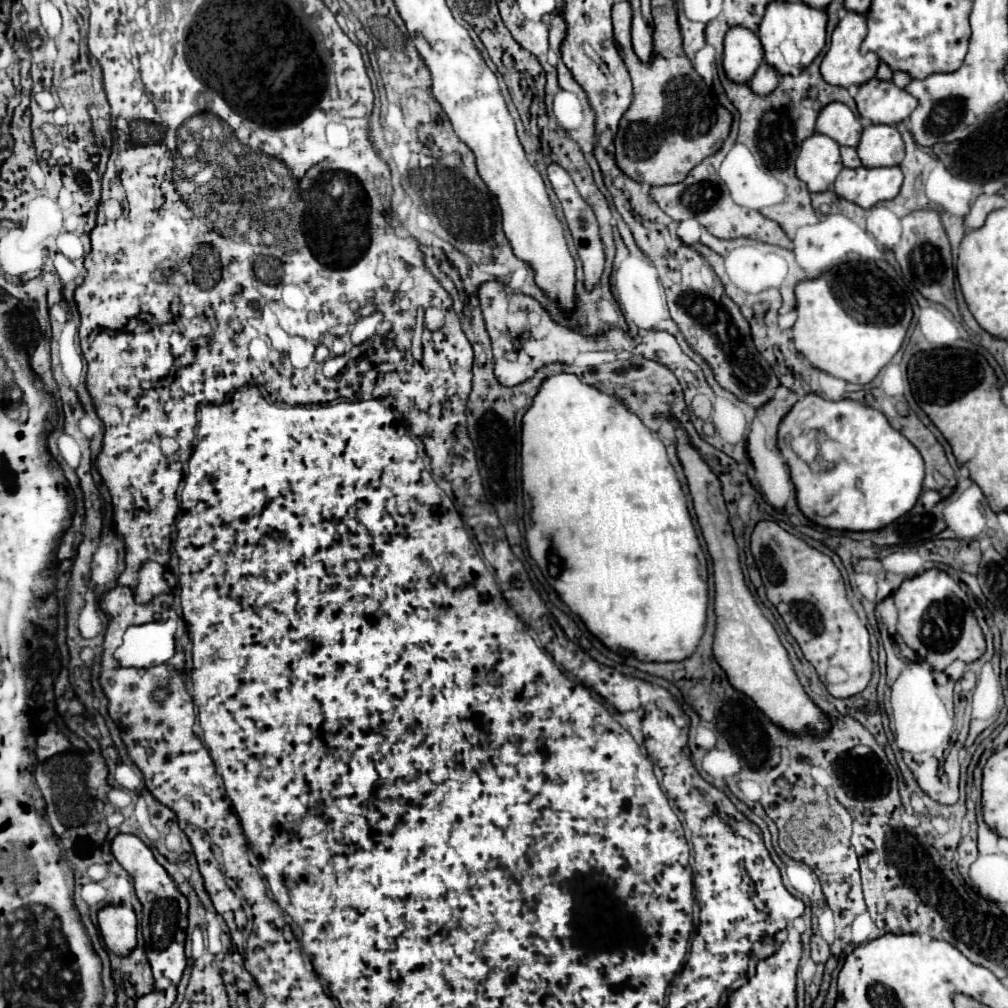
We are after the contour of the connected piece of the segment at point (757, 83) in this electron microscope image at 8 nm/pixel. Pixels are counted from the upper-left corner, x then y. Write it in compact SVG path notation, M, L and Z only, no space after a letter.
M762 62L758 72L754 74L754 78L750 82L752 92L764 96L764 94L770 94L776 86L778 86L778 72L776 72L776 68L766 64L766 62Z

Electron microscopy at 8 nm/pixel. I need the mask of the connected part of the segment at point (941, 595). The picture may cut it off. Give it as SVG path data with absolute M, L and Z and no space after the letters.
M928 570L920 576L908 578L894 592L894 604L898 608L898 636L934 670L946 670L954 660L974 662L986 650L984 634L966 600L968 594L942 570Z

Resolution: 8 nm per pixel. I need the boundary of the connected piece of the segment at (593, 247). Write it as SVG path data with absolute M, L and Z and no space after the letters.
M550 164L548 166L548 180L562 204L562 210L564 210L564 218L566 218L566 224L570 228L570 234L574 238L574 244L576 244L576 250L578 250L578 256L582 260L582 266L584 266L584 288L586 290L594 290L600 282L600 276L604 272L604 264L606 264L606 254L604 254L604 244L600 240L600 234L598 234L598 222L596 222L596 216L594 216L594 210L586 204L586 200L578 194L570 174L558 166L558 164Z

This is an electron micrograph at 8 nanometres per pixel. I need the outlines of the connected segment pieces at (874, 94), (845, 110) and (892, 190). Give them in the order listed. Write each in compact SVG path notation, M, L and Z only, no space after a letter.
M872 78L858 86L856 104L862 118L872 124L898 124L918 106L918 100L892 80Z
M830 102L816 120L816 132L838 140L840 146L856 146L862 134L862 122L846 104Z
M900 166L842 168L834 182L834 192L862 208L872 208L878 202L896 198L902 182L904 174Z

